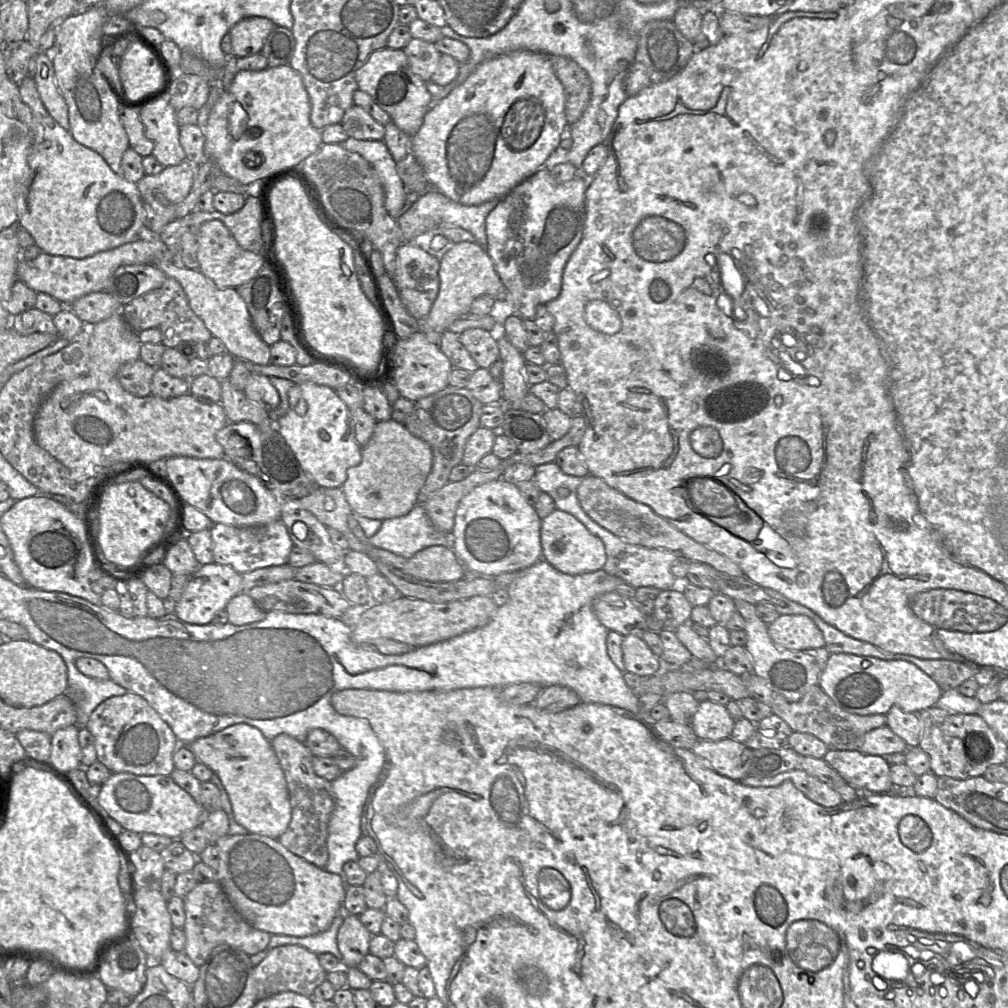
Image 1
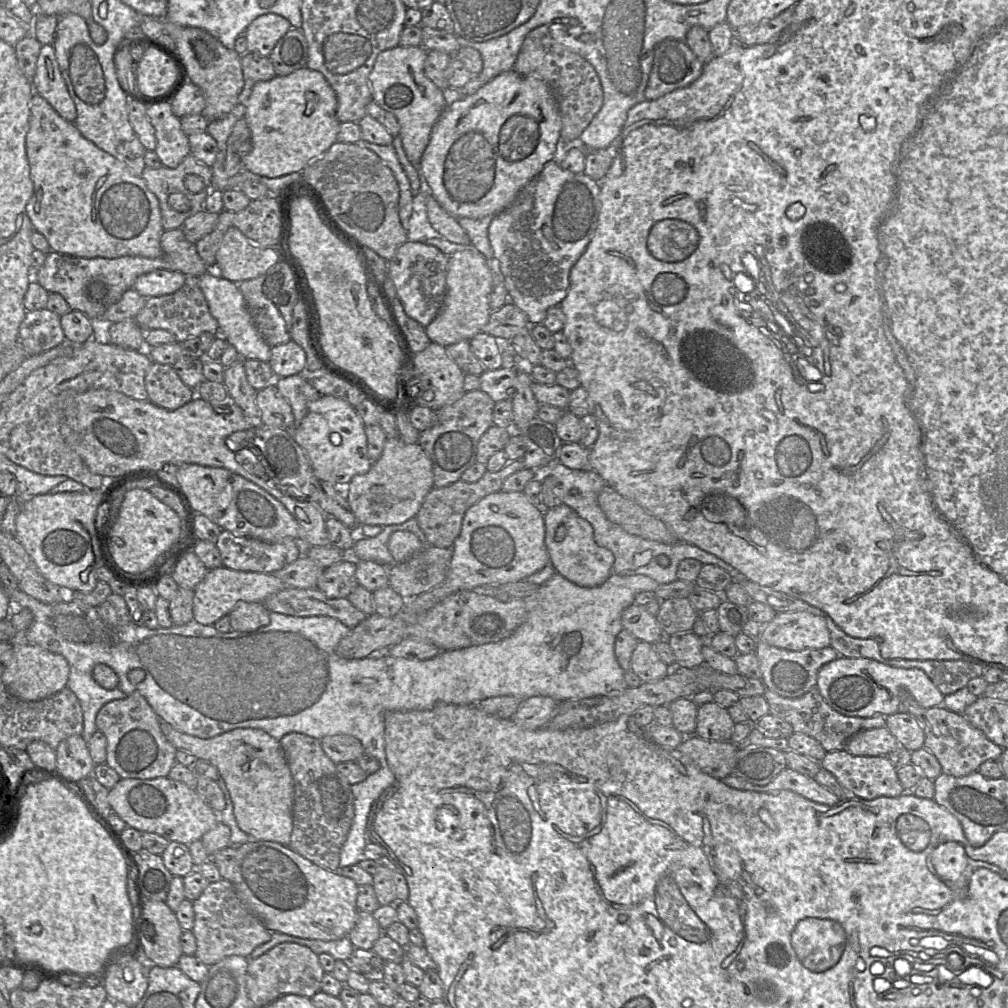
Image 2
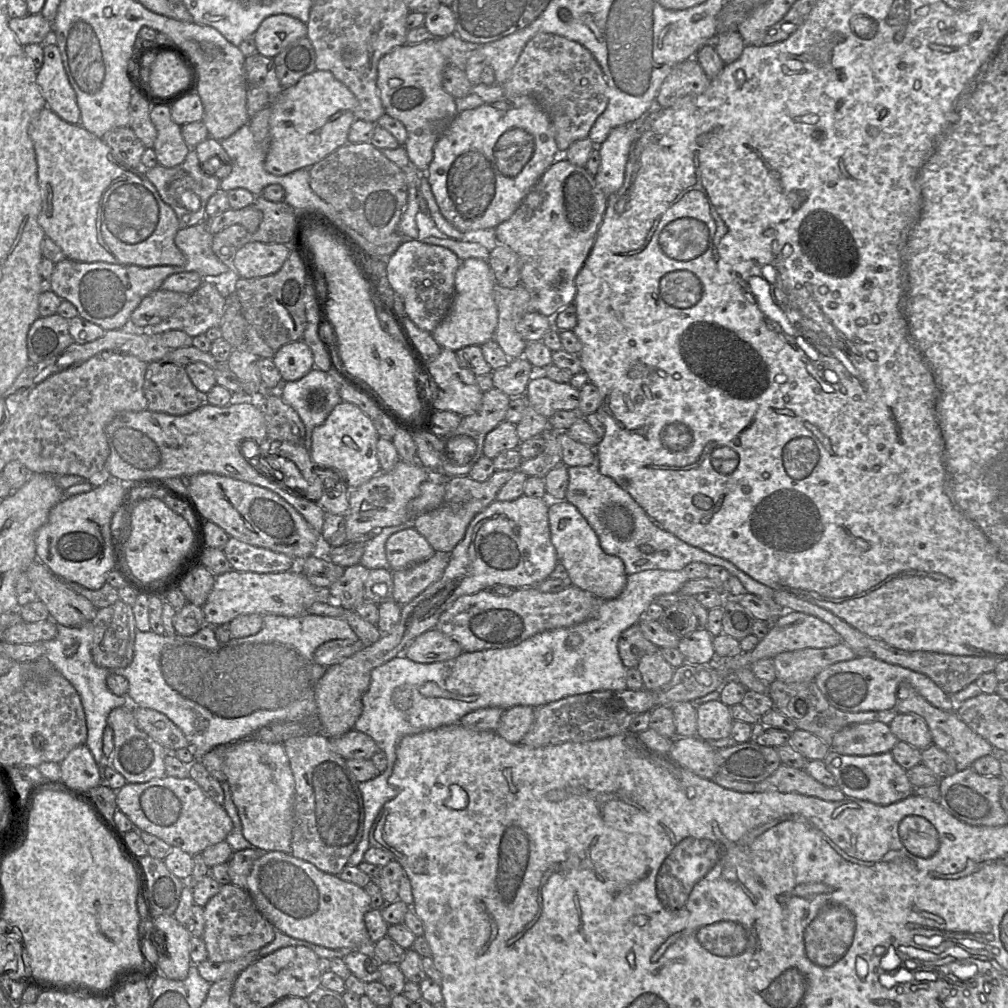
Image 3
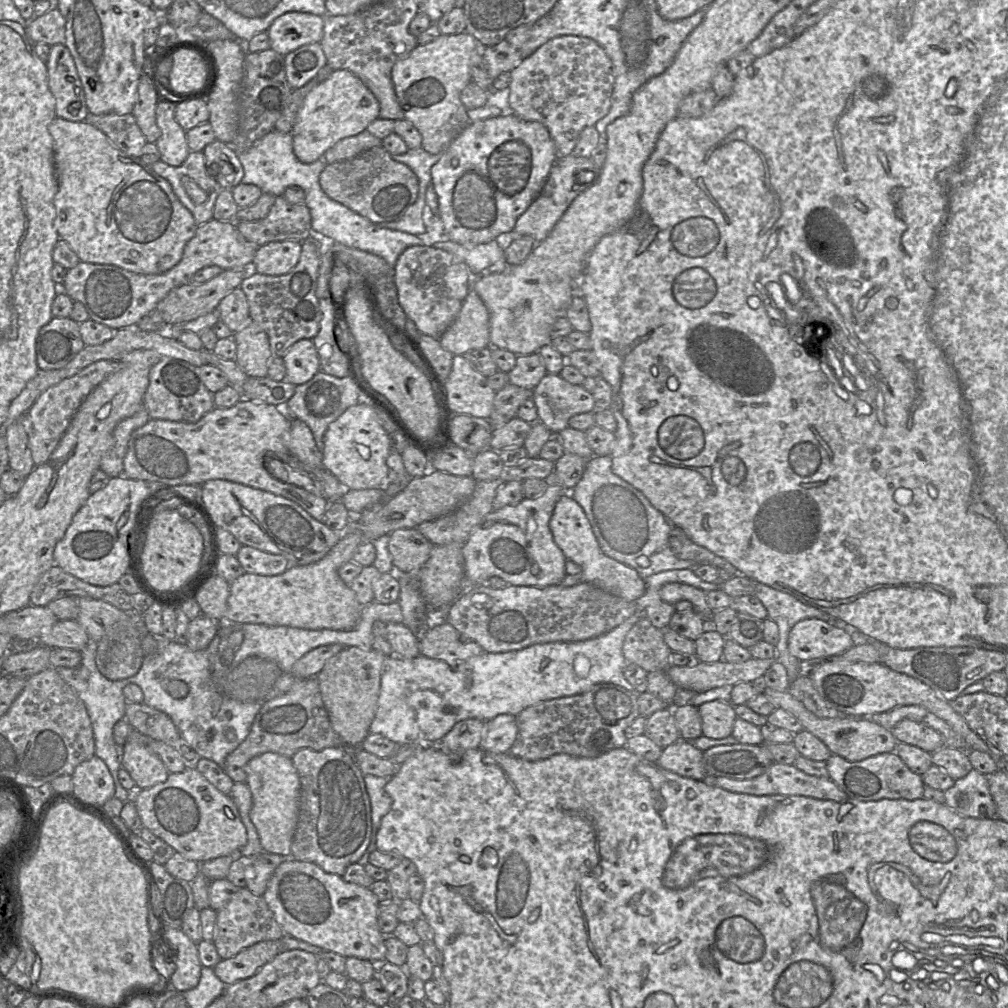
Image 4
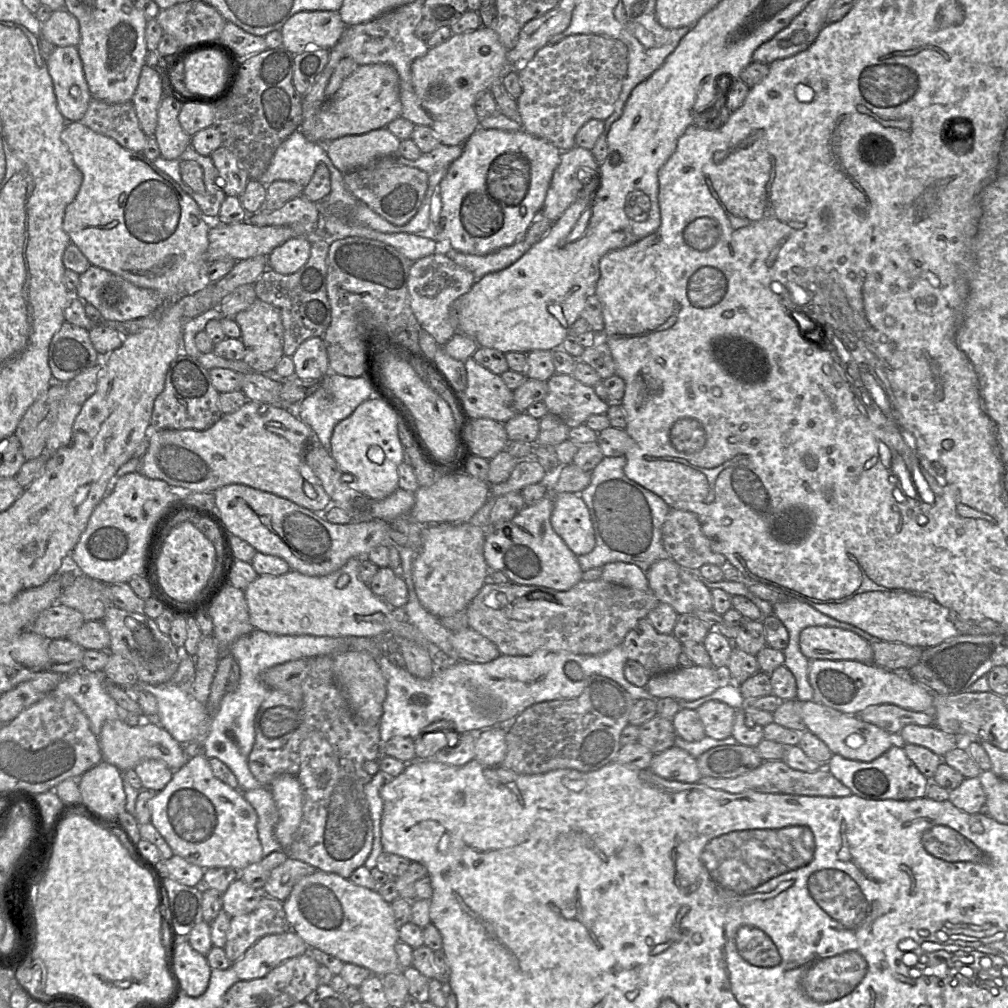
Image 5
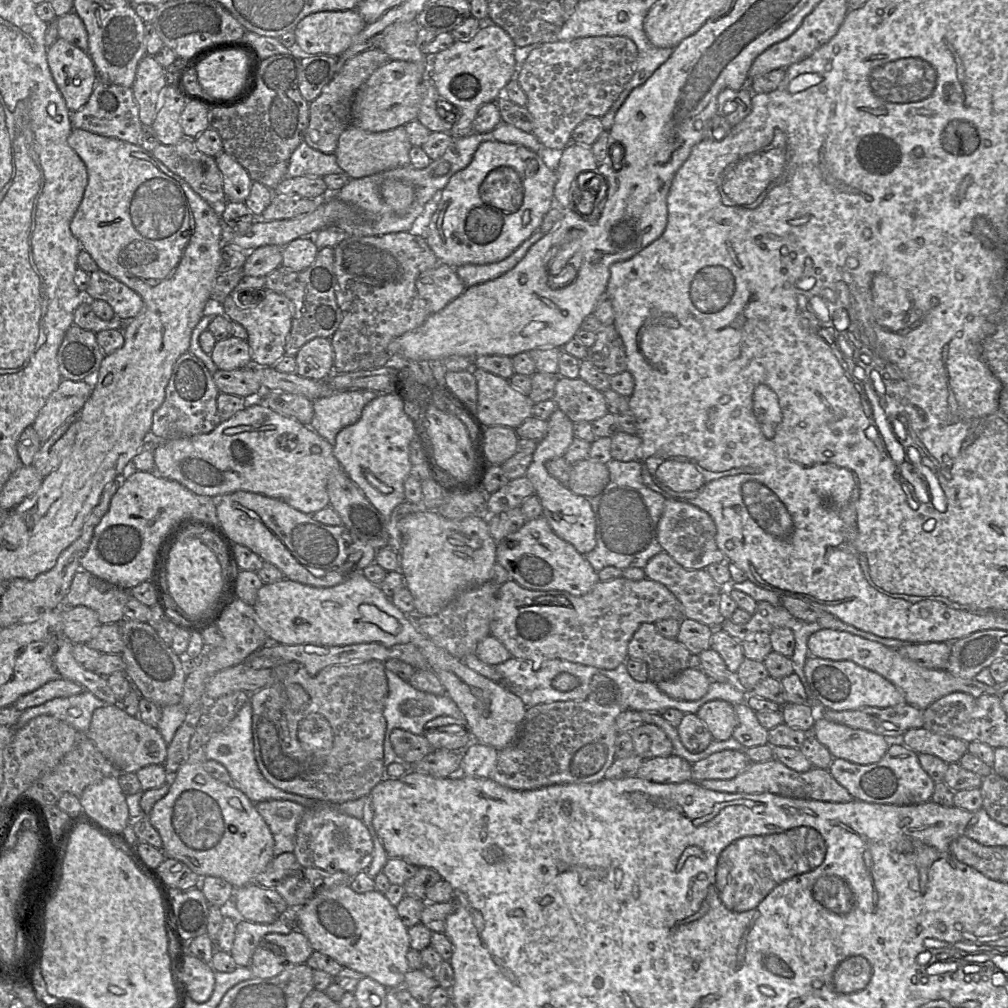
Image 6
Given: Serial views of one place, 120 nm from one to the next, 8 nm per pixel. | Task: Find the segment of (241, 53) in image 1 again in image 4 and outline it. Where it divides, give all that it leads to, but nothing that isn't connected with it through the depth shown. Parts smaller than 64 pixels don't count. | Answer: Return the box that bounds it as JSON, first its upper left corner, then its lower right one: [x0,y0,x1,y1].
[267,12,324,55]

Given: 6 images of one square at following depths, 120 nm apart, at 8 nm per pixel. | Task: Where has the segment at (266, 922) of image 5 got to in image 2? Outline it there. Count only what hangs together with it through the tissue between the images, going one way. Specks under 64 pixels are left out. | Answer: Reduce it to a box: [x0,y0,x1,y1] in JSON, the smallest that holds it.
[192,880,272,966]

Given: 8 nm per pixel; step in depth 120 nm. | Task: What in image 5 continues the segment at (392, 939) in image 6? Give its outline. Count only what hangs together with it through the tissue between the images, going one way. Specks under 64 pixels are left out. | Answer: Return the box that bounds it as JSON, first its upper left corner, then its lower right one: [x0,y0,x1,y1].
[283,870,402,977]

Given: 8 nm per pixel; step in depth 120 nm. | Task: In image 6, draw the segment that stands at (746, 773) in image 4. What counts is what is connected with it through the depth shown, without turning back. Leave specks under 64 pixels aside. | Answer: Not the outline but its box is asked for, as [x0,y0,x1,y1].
[692,750,752,779]

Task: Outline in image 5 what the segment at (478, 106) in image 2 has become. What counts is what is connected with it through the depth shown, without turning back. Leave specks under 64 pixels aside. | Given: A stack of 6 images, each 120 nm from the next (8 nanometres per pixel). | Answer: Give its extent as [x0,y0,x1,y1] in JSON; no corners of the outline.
[437,128,561,255]

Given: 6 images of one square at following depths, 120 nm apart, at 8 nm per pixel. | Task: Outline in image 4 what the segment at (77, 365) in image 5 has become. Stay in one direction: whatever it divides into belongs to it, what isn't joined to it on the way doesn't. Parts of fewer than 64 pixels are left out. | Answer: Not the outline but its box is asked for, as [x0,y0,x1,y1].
[37,317,84,371]

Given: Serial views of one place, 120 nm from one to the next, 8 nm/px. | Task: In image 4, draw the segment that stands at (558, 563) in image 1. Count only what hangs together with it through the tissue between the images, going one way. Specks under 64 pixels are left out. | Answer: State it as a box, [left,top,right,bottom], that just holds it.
[549,492,646,601]

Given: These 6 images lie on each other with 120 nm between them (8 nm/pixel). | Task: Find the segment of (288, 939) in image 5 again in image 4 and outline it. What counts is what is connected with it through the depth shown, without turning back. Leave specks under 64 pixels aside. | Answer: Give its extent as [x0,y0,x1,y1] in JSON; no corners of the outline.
[214,940,281,986]

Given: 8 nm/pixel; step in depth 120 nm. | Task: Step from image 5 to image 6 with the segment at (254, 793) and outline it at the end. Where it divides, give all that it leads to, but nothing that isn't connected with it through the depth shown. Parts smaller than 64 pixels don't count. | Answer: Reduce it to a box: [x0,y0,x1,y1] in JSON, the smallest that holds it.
[255,800,307,856]

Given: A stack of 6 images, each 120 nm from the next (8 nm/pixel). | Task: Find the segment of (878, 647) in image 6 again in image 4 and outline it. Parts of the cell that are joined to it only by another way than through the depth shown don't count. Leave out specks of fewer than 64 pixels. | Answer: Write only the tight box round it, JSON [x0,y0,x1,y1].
[789,618,855,662]

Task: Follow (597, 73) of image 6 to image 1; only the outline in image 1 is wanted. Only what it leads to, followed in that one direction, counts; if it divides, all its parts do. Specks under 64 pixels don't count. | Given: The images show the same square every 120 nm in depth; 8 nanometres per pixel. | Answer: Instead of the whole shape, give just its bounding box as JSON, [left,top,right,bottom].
[551,55,591,125]

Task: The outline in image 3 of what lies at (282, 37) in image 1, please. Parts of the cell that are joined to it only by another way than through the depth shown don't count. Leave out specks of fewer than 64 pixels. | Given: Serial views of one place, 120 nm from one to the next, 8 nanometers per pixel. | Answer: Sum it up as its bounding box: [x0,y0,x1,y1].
[274,36,315,87]

